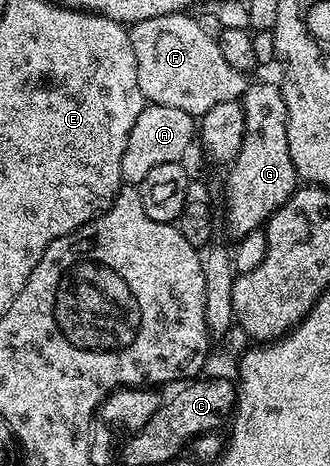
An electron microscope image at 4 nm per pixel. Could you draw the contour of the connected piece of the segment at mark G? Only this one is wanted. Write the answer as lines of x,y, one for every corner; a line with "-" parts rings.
250,82
240,99
244,110
244,140
226,176
226,224
238,238
263,227
277,208
289,204
290,195
300,184
298,171
292,166
292,154
288,154
288,126
281,87
277,83

